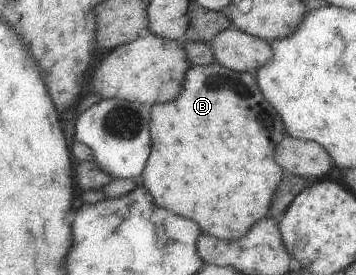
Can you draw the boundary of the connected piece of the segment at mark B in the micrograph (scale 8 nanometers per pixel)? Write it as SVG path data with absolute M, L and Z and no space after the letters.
M217 62L205 66L193 65L187 70L185 85L182 86L181 94L174 101L155 103L150 105L150 107L150 135L153 139L153 152L151 152L149 160L146 162L146 168L143 169L142 176L143 184L147 187L147 190L150 190L154 201L165 210L171 210L175 214L183 214L185 218L191 218L192 221L199 222L203 233L218 239L235 240L245 236L253 225L258 224L269 213L270 206L273 204L274 194L277 192L283 177L286 176L286 172L274 158L277 146L281 144L281 140L285 137L286 125L282 121L282 115L275 110L274 106L271 106L271 103L262 93L256 76L249 71L240 73L239 71L228 69Z

